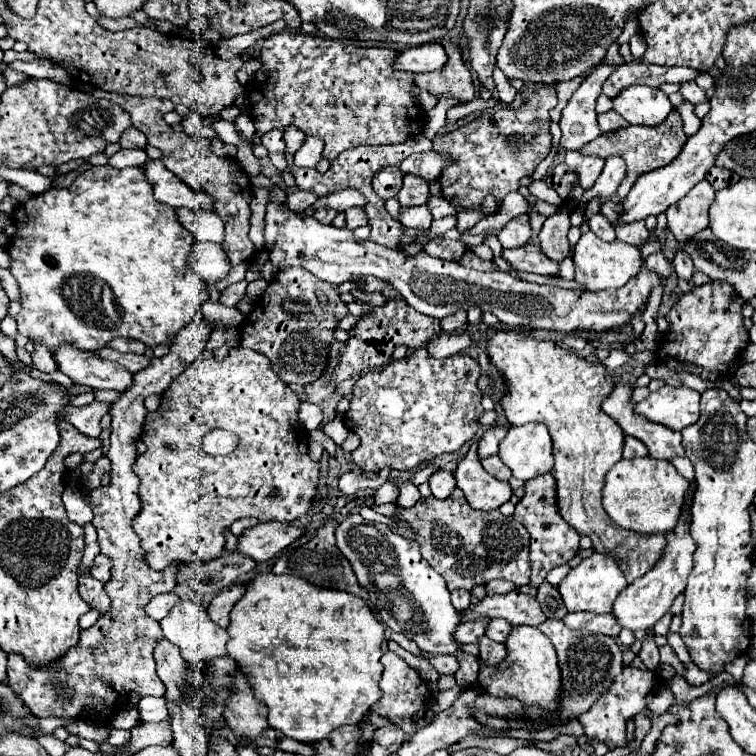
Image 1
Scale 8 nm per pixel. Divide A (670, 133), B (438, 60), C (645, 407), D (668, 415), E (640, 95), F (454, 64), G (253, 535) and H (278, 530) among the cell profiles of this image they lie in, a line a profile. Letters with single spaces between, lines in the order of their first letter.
A
B
C D
E
F
G H

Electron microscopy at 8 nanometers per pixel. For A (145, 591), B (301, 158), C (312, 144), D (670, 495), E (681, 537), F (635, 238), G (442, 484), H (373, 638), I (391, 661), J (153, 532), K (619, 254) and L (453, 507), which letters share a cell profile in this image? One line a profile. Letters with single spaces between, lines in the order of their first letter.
A
B C
D
E
F
G
H
I
J
K
L

